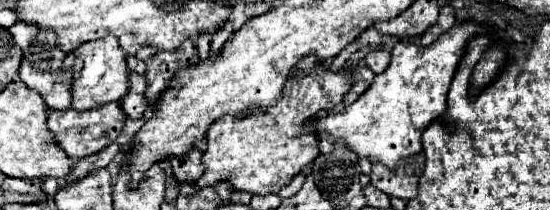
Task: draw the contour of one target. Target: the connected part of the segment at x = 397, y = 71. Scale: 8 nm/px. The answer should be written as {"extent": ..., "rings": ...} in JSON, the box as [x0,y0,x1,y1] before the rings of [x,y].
{"extent":[316,21,492,169],"rings":[[[464,21],[448,29],[448,33],[440,35],[428,47],[410,41],[398,41],[388,69],[374,77],[370,89],[366,89],[358,101],[344,107],[344,111],[322,117],[316,127],[326,127],[328,135],[344,139],[356,155],[368,155],[372,163],[384,163],[386,167],[394,169],[398,159],[422,151],[424,129],[432,121],[442,119],[446,113],[446,95],[466,53],[468,41],[484,33],[492,35],[486,25]]]}

